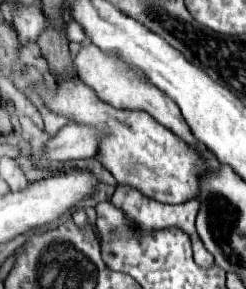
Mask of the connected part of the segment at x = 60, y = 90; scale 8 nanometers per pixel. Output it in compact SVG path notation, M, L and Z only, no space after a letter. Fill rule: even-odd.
M80 76L62 82L40 80L32 84L32 90L44 100L50 112L64 116L68 122L92 126L100 132L96 158L108 172L112 172L118 184L132 186L144 196L164 204L182 204L198 196L198 178L206 170L198 152L174 136L166 126L156 122L148 112L118 110L110 106L100 100L98 94L80 80Z

